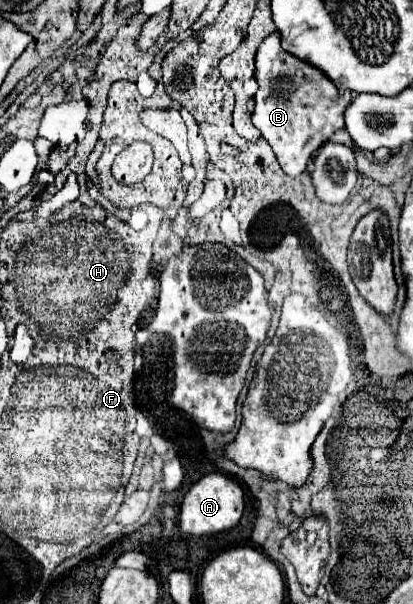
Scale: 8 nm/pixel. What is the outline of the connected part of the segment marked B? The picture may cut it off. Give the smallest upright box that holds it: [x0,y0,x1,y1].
[253,31,351,175]

